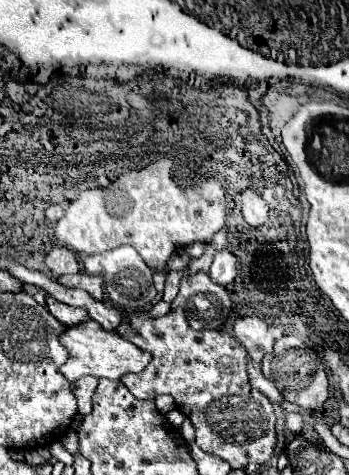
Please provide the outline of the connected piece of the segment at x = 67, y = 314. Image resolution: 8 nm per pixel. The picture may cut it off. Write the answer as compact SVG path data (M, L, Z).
M46 296L46 306L48 306L48 312L50 312L52 316L56 316L56 318L58 318L62 324L66 324L66 326L82 324L82 322L88 318L88 312L86 312L86 310L66 306L66 304L58 302L58 300L52 298L52 296Z

